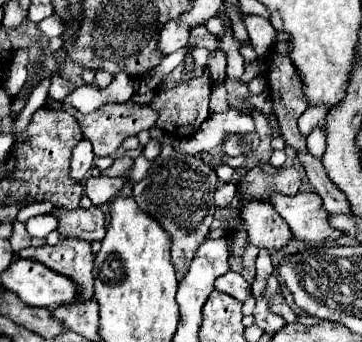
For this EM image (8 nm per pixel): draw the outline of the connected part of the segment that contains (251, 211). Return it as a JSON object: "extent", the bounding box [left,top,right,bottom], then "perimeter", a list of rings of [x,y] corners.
{"extent":[242,201,292,253],"perimeter":[[[246,201],[242,209],[242,219],[250,237],[250,245],[258,249],[268,249],[270,253],[280,251],[292,239],[290,227],[266,201]]]}

